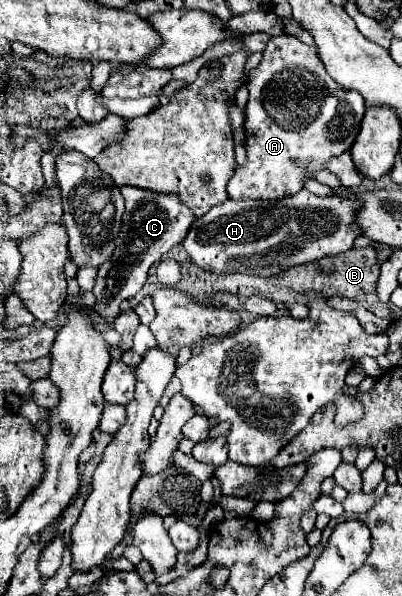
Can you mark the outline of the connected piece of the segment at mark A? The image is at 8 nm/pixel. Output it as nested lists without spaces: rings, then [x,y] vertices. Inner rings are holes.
[[[291,35],[271,37],[267,49],[263,51],[261,63],[251,69],[247,77],[249,101],[245,107],[245,149],[247,161],[235,169],[227,185],[231,199],[281,199],[303,189],[305,179],[311,179],[311,173],[323,171],[323,163],[349,151],[357,139],[359,125],[365,113],[363,95],[359,91],[339,87],[323,69],[323,61],[317,51]]]

